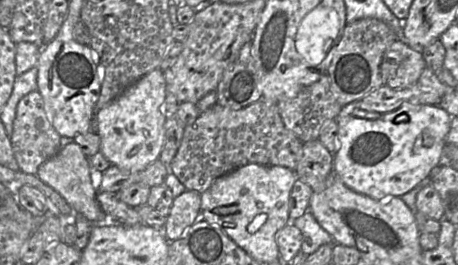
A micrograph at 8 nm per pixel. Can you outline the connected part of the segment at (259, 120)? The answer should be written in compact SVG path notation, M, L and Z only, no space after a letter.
M260 100L241 109L231 109L216 103L202 112L195 122L185 126L181 145L169 172L175 174L187 190L204 193L219 177L247 164L285 166L297 169L303 153L303 142L284 125L276 102Z

